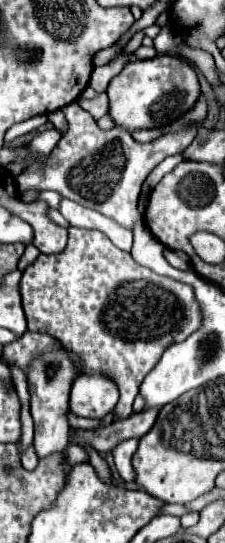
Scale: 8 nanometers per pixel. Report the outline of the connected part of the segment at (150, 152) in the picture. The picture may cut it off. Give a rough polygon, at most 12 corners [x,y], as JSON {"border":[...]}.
{"border":[[78,102],[68,134],[18,190],[56,190],[132,230],[138,194],[196,122],[148,144],[102,130]]}

